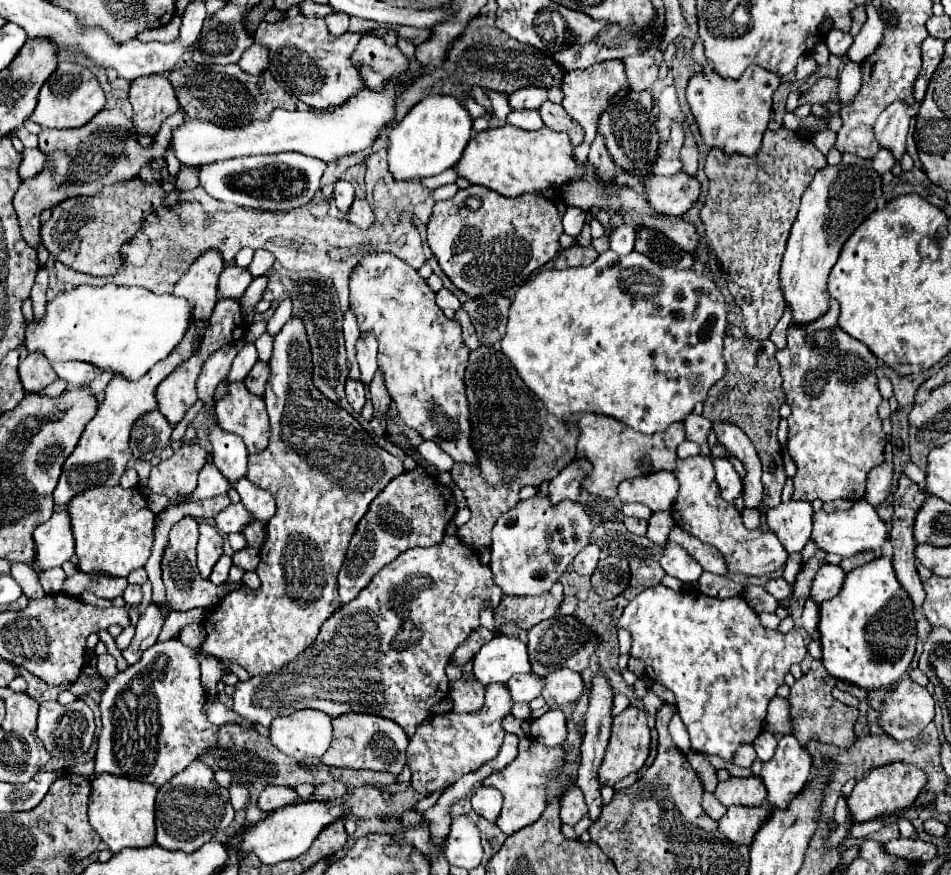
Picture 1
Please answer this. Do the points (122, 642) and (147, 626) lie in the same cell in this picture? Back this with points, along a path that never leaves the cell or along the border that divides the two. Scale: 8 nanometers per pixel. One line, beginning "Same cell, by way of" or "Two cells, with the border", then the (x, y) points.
Two cells, with the border (122, 651), (127, 649), (128, 645), (130, 645), (132, 639), (134, 638), (134, 635), (136, 635), (136, 625), (134, 622)

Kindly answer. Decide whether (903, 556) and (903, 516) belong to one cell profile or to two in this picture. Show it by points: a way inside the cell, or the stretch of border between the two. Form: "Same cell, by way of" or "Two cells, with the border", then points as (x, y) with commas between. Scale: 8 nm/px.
Same cell, by way of (906, 523)

